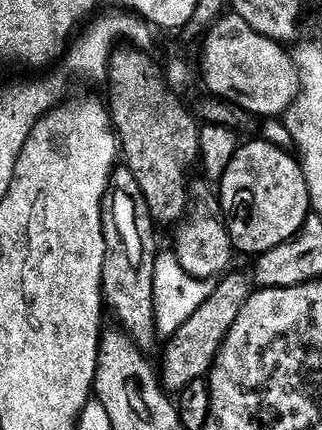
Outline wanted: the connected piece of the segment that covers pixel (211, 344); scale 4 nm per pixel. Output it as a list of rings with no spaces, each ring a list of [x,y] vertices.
[[[232,272],[221,277],[206,304],[202,304],[202,308],[198,308],[198,312],[194,312],[194,316],[190,316],[190,320],[186,320],[186,324],[182,324],[182,328],[178,328],[178,332],[167,339],[162,385],[169,395],[179,395],[181,390],[201,381],[211,371],[230,328],[234,328],[234,320],[238,320],[238,312],[242,312],[242,304],[246,304],[253,293],[254,286],[249,275],[247,278],[244,274]]]

